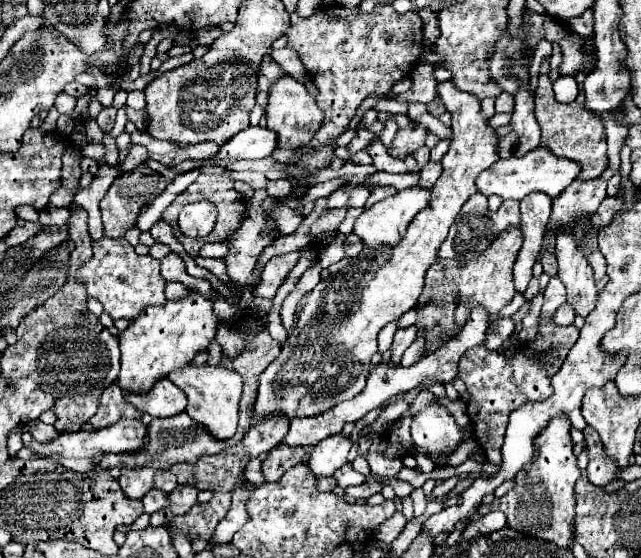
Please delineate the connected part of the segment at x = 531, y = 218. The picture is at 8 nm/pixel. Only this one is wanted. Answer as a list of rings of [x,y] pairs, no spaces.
[[[533,192],[527,198],[521,200],[521,234],[523,244],[515,260],[513,276],[515,276],[515,290],[525,292],[529,280],[531,280],[531,268],[537,260],[537,254],[541,250],[545,226],[549,222],[551,214],[551,198],[543,192]]]

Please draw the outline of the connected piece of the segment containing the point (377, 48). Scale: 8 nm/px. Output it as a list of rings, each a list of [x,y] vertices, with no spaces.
[[[339,4],[319,8],[309,18],[301,18],[297,12],[291,14],[287,46],[299,54],[299,60],[307,68],[309,76],[313,76],[315,86],[319,88],[317,106],[325,112],[323,126],[319,128],[315,142],[299,150],[301,154],[315,150],[315,154],[301,158],[297,164],[299,168],[307,168],[311,172],[325,168],[335,156],[333,146],[325,146],[325,142],[331,136],[339,136],[347,130],[361,100],[369,94],[389,94],[391,86],[411,72],[423,52],[421,30],[423,24],[417,10],[399,14],[389,4],[375,6],[375,10],[369,14],[357,8],[349,10]]]

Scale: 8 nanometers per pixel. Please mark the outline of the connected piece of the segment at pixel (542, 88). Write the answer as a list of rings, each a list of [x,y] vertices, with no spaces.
[[[545,62],[539,72],[539,86],[535,90],[535,118],[541,126],[541,144],[549,152],[557,156],[565,156],[575,160],[581,166],[577,180],[591,180],[605,172],[607,168],[607,142],[605,142],[605,126],[595,112],[583,110],[583,96],[577,96],[571,104],[559,104],[553,96],[551,80],[549,80],[549,64]]]

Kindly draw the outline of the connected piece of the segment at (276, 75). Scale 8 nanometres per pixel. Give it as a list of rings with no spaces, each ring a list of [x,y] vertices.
[[[269,54],[263,56],[263,62],[259,66],[259,86],[257,86],[257,104],[261,108],[267,106],[267,100],[269,100],[269,88],[273,86],[273,82],[277,82],[281,76],[291,76],[287,74]]]

